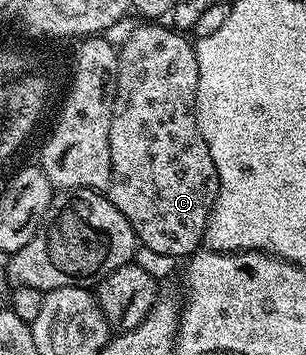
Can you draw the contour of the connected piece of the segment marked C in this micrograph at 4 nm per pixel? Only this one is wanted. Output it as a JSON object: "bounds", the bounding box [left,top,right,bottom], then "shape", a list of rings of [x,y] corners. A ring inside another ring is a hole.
{"bounds":[108,23,218,259],"shape":[[[142,23],[139,29],[131,31],[130,38],[118,49],[118,84],[114,86],[114,110],[110,120],[110,188],[108,196],[110,202],[116,207],[116,211],[120,211],[120,215],[124,215],[124,219],[128,219],[137,244],[141,248],[151,249],[160,255],[168,255],[175,259],[186,259],[199,252],[200,246],[203,244],[206,224],[218,198],[218,172],[216,163],[212,163],[208,143],[204,143],[204,135],[200,135],[196,115],[196,87],[198,86],[196,48],[189,36],[183,35],[169,24],[166,24],[167,26],[162,24],[166,23]]]}

